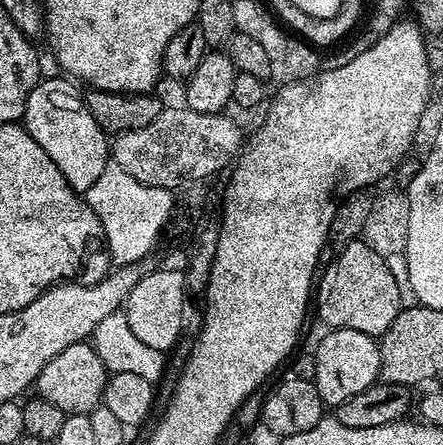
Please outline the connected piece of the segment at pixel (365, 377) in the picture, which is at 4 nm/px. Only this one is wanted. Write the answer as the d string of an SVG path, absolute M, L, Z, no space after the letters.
M330 329L327 337L312 353L315 361L313 383L320 391L323 406L337 407L352 395L360 395L360 391L368 391L368 387L379 384L382 367L378 341L364 331L351 329Z

